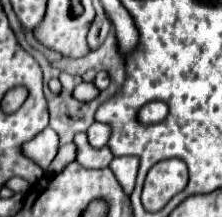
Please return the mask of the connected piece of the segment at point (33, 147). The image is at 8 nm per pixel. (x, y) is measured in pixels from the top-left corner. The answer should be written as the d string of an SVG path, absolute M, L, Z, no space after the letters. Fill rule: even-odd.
M46 127L32 141L24 143L22 151L24 151L26 157L30 157L42 169L46 169L52 163L52 159L56 157L56 153L58 153L58 135L56 135L56 131Z

